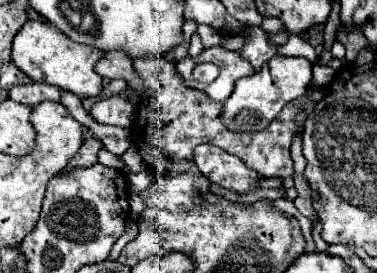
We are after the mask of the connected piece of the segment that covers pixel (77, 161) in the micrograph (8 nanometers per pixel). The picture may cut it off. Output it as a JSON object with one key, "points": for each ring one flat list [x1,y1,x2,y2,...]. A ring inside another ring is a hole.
{"points":[[94,137,86,139,86,141,80,145,76,157,72,157,70,165,68,165,66,169,62,169,62,173,72,171,74,167,90,167,90,165,94,165,94,163,98,161,98,151,100,151,100,147,102,147,102,143,100,143,98,139,94,139]]}

